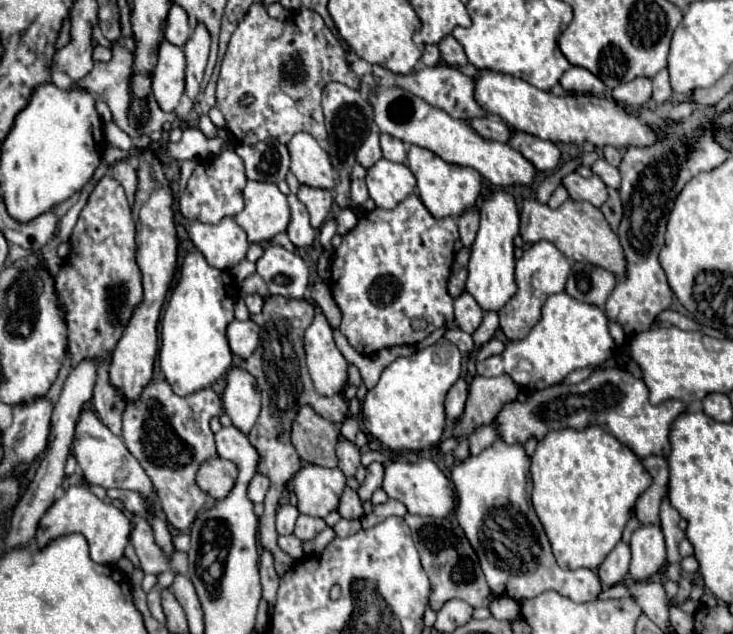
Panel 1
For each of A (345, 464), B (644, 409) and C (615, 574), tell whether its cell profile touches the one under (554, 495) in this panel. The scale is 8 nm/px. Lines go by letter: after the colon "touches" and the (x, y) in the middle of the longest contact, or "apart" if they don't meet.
A: apart
B: touches (603, 431)
C: touches (607, 554)

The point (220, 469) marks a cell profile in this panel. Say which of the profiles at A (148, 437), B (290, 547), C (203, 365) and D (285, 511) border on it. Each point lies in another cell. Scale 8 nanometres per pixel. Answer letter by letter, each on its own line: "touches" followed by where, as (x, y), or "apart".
A: touches (196, 478)
B: apart
C: apart
D: apart

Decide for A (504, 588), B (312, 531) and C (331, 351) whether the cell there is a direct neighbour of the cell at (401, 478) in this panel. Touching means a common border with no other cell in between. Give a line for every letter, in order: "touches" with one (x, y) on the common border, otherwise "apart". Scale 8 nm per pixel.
A: touches (454, 493)
B: apart
C: apart

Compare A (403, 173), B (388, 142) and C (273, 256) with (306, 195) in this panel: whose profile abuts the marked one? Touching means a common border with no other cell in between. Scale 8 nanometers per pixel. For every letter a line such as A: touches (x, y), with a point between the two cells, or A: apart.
A: apart
B: apart
C: apart

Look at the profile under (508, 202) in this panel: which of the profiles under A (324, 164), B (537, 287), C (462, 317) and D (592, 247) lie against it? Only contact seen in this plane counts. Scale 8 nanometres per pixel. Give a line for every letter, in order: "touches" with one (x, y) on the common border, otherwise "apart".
A: apart
B: touches (516, 286)
C: touches (475, 300)
D: touches (519, 219)

